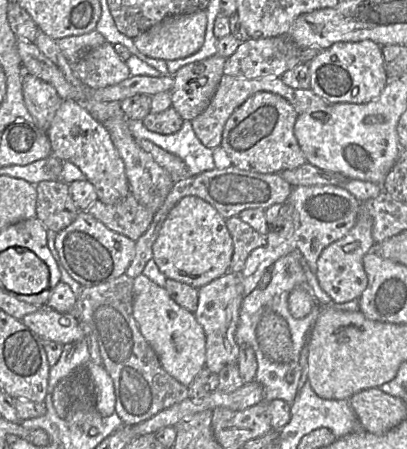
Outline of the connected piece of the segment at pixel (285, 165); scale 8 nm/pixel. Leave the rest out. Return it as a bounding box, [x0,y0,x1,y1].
[220,92,307,174]

